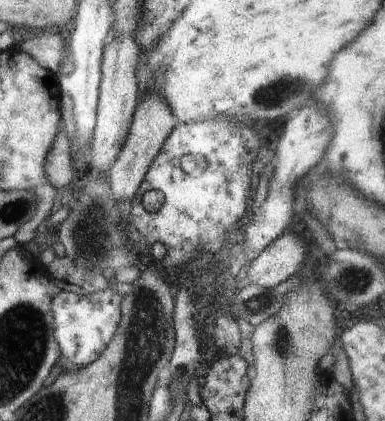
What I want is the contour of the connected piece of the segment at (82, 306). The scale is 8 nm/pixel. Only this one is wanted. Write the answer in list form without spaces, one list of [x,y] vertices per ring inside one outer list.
[[[112,288],[101,290],[91,296],[77,295],[71,291],[60,291],[50,305],[53,314],[53,335],[58,343],[62,372],[71,371],[93,363],[106,350],[122,318],[121,302],[124,295]]]

